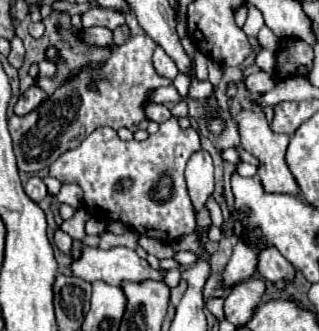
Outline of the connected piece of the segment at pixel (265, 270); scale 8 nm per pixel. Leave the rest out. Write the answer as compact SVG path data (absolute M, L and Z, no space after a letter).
M266 249L258 255L258 273L268 281L292 281L294 267L278 253L278 249Z

